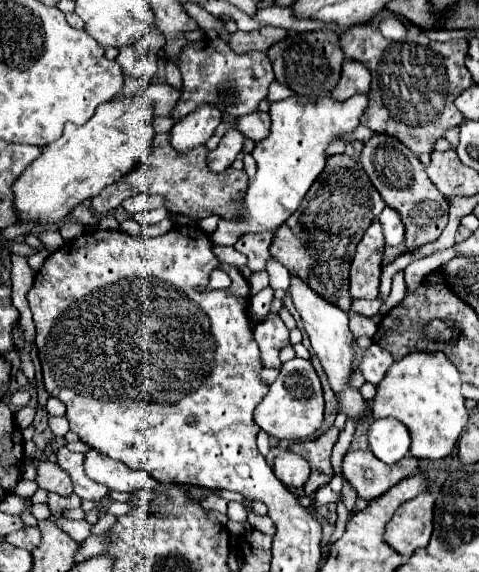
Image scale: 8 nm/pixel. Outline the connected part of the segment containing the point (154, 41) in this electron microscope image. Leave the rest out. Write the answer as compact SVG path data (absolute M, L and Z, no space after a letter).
M152 24L150 30L138 42L120 48L116 62L122 66L126 76L150 80L156 72L158 66L156 52L162 48L162 44L164 44L164 36L156 28L156 24Z

